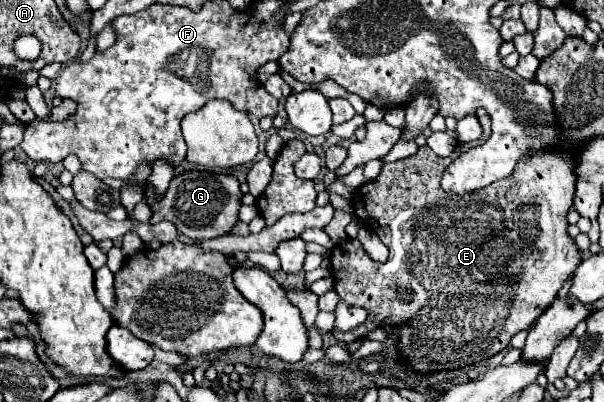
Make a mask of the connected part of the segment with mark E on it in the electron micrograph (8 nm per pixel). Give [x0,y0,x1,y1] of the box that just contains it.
[330,109,582,373]

